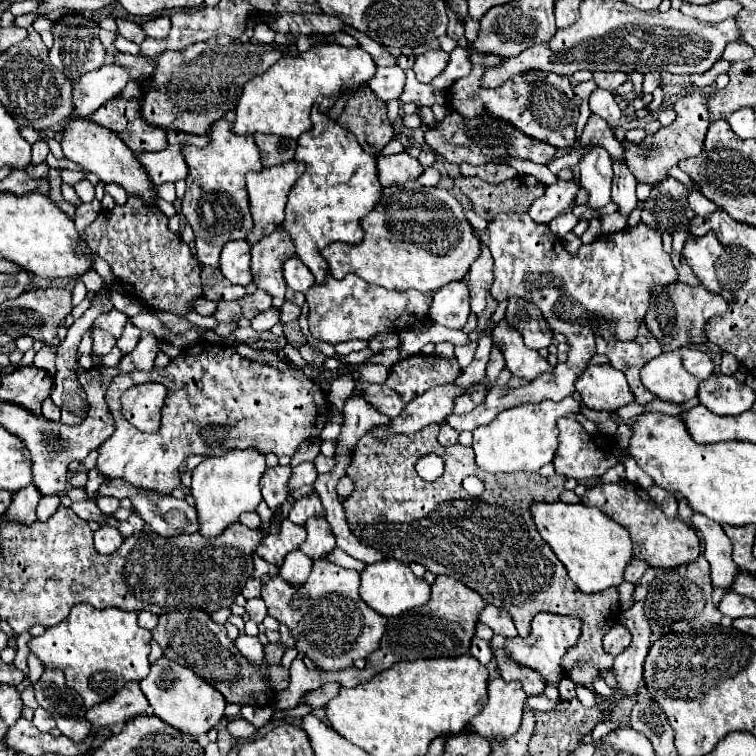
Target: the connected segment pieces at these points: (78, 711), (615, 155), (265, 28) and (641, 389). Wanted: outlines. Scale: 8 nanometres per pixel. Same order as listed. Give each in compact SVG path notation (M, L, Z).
M46 668L42 678L34 684L34 692L38 704L54 716L58 730L66 738L76 744L88 738L92 724L84 716L86 710L80 704L80 696L66 686L62 672L52 672Z
M590 114L588 122L584 126L584 132L580 136L580 146L582 148L586 148L590 144L598 144L598 146L606 148L614 162L618 162L622 158L622 154L624 154L624 148L622 148L620 140L614 138L610 126L602 118L598 118L596 114Z
M256 24L254 26L254 38L262 44L272 44L274 42L274 30L268 24Z
M642 322L638 326L638 334L634 340L606 340L602 336L596 336L596 352L598 354L606 354L610 364L614 368L618 368L620 372L624 372L630 390L636 396L636 404L646 406L654 400L658 400L652 392L646 390L646 386L640 380L640 370L642 366L656 358L658 354L662 354L662 346L660 342L652 336L652 332L648 330L648 326Z

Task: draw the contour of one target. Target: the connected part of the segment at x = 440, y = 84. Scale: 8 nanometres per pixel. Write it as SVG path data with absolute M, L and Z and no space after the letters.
M454 48L452 54L450 54L450 62L448 66L444 68L444 72L440 76L436 76L430 84L434 88L440 88L440 90L448 90L450 84L458 78L464 78L470 74L470 62L468 62L468 54L464 48Z

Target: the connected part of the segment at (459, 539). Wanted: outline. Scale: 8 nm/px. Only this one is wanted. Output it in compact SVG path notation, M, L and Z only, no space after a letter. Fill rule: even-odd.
M430 424L428 428L416 434L392 434L386 438L374 438L372 430L368 430L358 440L356 448L350 454L350 464L346 470L346 476L354 480L354 492L352 496L342 500L350 532L362 544L376 548L386 558L394 558L404 564L418 562L436 576L444 574L454 580L460 580L468 588L476 590L486 604L504 608L512 616L520 638L526 638L530 634L530 622L538 612L568 614L580 618L582 634L578 642L566 650L560 668L564 676L570 678L574 684L582 684L596 694L592 686L594 680L602 678L602 672L608 672L614 660L610 652L604 650L602 638L614 624L620 622L618 592L616 588L610 588L598 594L582 594L568 578L564 564L556 558L552 548L548 548L548 544L536 530L530 512L530 506L536 502L558 502L560 492L564 490L566 484L566 476L556 474L552 478L542 478L540 474L528 474L528 472L490 474L484 478L486 490L482 492L482 496L472 498L464 492L462 478L472 474L474 450L462 444L442 446L438 442L438 430L440 424ZM428 454L438 454L444 460L444 474L434 482L426 482L416 472L416 462Z

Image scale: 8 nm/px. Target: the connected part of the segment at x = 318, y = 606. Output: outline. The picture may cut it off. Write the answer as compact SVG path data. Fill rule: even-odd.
M316 560L308 580L300 586L290 586L280 576L272 576L270 582L262 586L262 600L266 602L268 614L288 626L300 652L318 668L336 672L376 652L386 628L386 618L358 596L358 586L360 574L356 570L342 568L330 560Z

